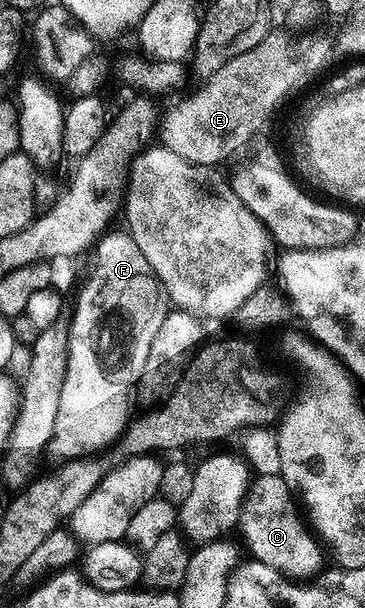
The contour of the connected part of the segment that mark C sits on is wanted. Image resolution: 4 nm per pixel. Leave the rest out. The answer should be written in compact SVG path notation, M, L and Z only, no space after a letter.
M279 472L264 473L249 484L248 493L240 507L238 529L244 532L244 541L252 552L249 554L255 560L279 569L289 578L315 578L312 576L324 565L324 557L320 554L321 542L314 536L309 522L298 508L297 498Z

